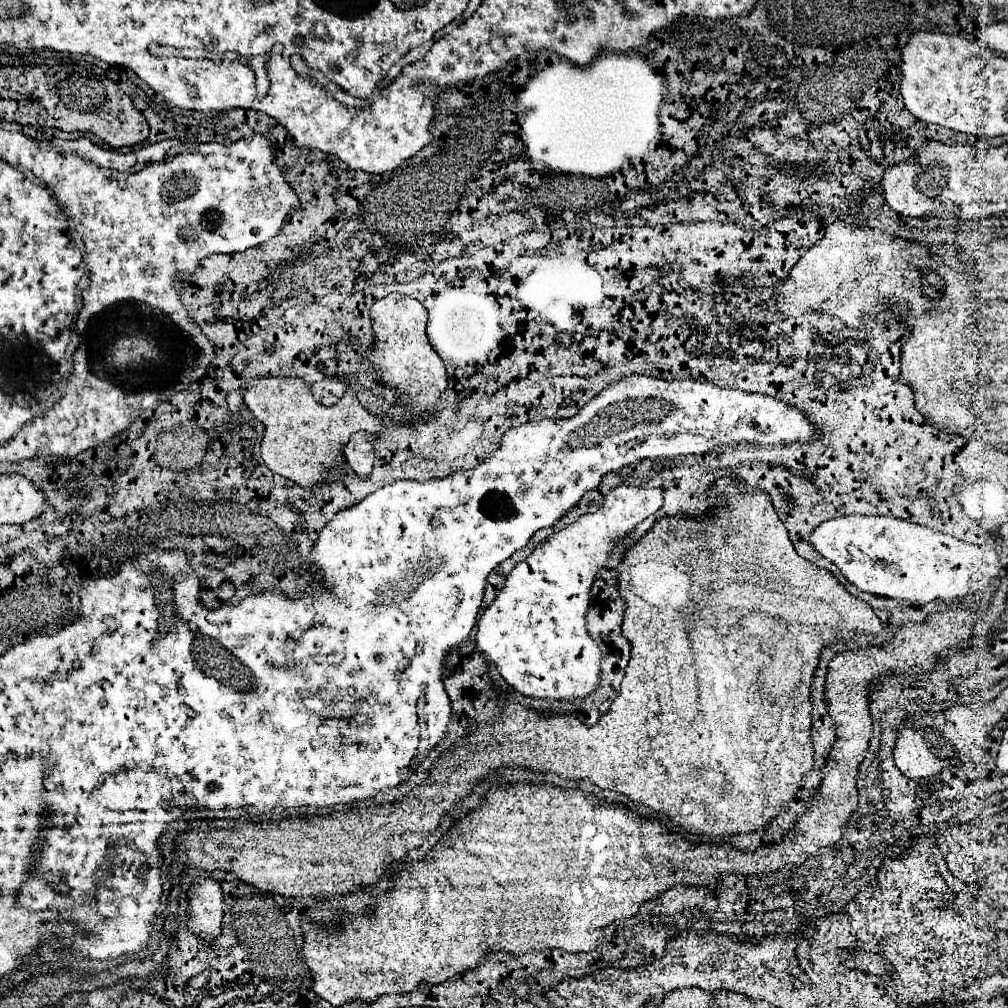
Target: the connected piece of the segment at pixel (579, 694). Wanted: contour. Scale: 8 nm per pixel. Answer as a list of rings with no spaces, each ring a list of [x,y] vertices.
[[[618,486],[600,510],[580,516],[514,566],[504,588],[482,612],[476,632],[476,648],[498,668],[508,686],[528,698],[550,702],[586,698],[600,686],[602,652],[584,626],[590,588],[614,544],[660,506],[658,488]]]

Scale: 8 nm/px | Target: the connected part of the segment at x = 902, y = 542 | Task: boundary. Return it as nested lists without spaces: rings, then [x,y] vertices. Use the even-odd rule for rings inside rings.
[[[842,516],[822,522],[810,534],[812,548],[822,554],[826,560],[840,568],[840,574],[862,592],[876,596],[910,600],[912,604],[926,602],[962,602],[970,594],[982,594],[1000,574],[998,554],[992,546],[966,544],[954,536],[946,536],[926,526],[918,526],[898,518],[880,518],[880,516]]]

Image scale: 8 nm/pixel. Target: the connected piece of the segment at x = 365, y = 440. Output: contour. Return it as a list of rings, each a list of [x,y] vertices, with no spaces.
[[[356,432],[350,436],[350,442],[346,446],[346,460],[348,466],[360,474],[360,476],[368,476],[372,472],[372,464],[374,464],[374,434],[370,432]]]

